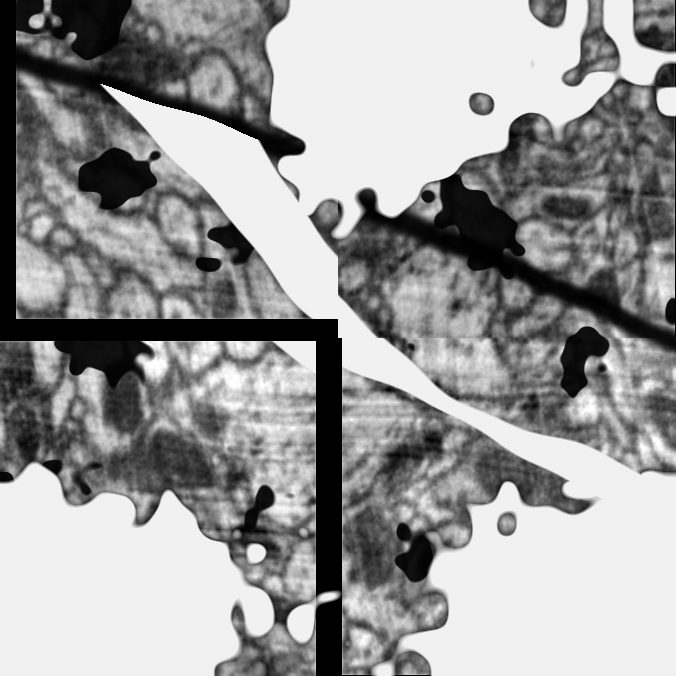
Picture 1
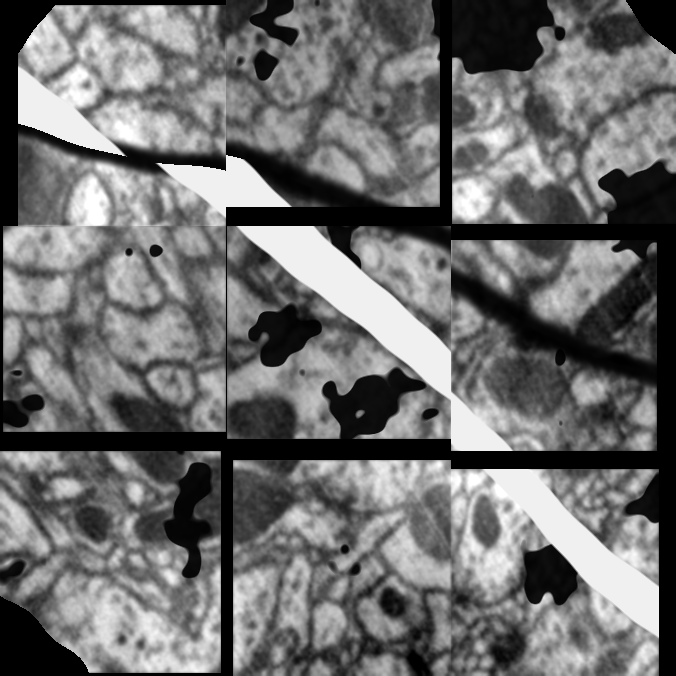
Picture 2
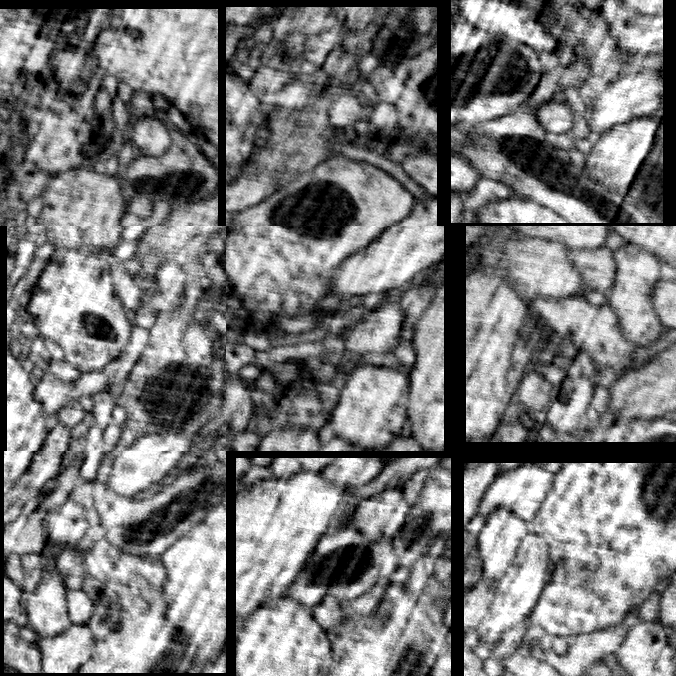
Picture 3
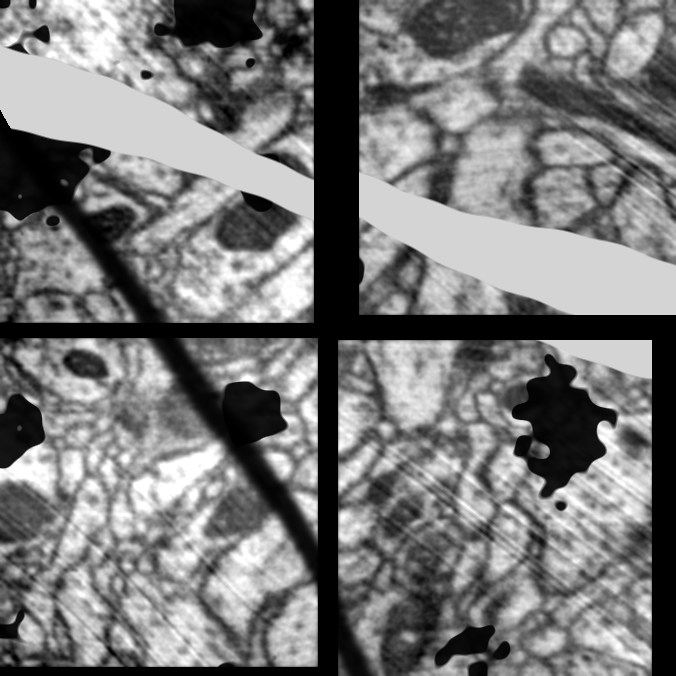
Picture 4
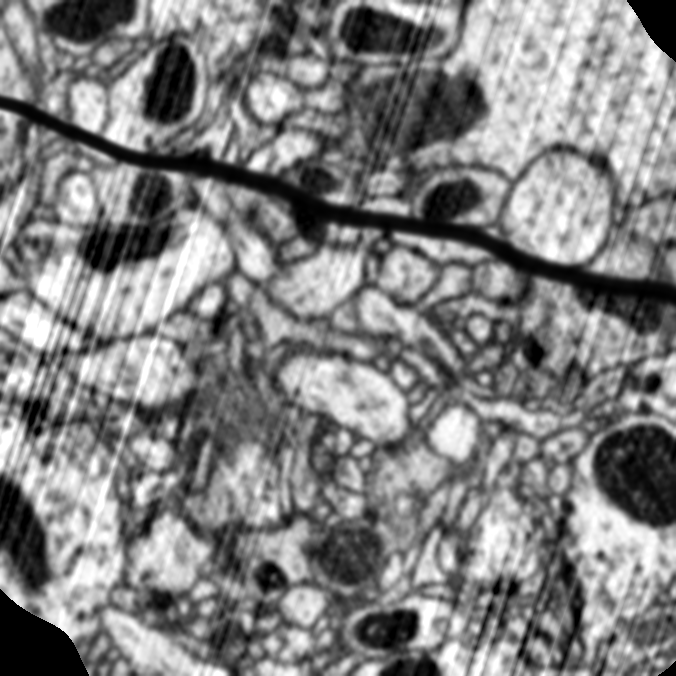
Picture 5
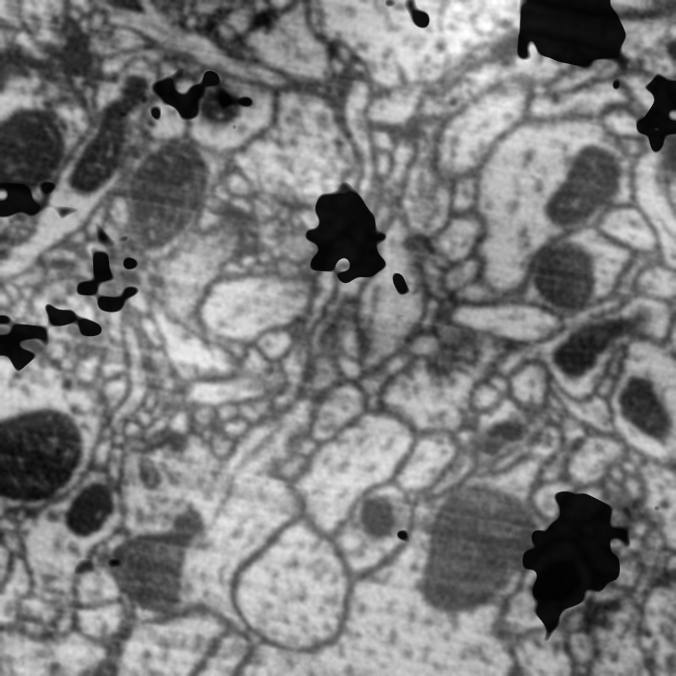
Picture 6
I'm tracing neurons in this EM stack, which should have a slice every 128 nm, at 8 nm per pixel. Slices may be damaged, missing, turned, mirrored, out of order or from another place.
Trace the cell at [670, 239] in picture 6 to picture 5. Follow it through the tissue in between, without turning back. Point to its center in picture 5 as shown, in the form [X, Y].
[0, 228]

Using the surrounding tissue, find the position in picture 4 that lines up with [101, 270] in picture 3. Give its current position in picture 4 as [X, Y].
[78, 304]

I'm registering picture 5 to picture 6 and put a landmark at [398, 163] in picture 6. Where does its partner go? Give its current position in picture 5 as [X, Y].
[173, 405]

